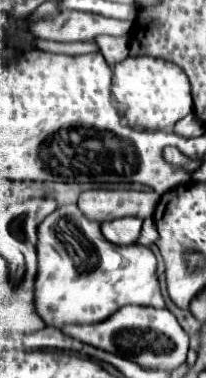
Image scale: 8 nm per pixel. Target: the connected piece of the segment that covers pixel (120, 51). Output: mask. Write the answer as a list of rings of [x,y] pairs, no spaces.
[[[97,36],[95,44],[99,46],[99,50],[103,52],[105,60],[109,62],[109,66],[113,68],[117,62],[125,60],[129,56],[129,48],[127,48],[127,38],[115,38],[115,36]]]

